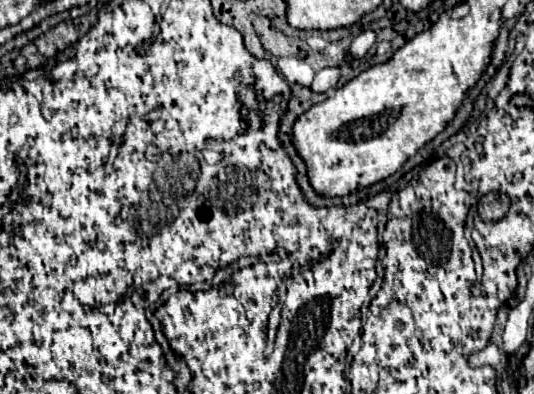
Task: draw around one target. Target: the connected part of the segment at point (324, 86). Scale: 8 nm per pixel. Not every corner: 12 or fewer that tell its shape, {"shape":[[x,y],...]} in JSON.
{"shape":[[327,68],[315,74],[311,88],[329,92],[339,80],[327,80]]}

